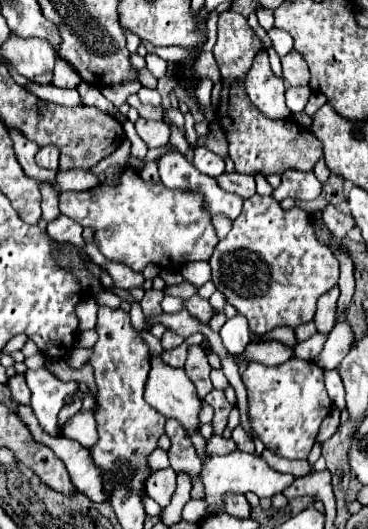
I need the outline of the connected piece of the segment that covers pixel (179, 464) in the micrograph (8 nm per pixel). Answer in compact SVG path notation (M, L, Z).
M167 421L165 423L165 433L171 439L171 449L169 449L171 467L175 471L187 471L191 475L191 481L193 481L191 497L193 499L201 499L203 497L203 489L199 489L199 485L195 485L195 477L199 475L201 457L197 455L189 435L183 433L183 427L177 421Z

